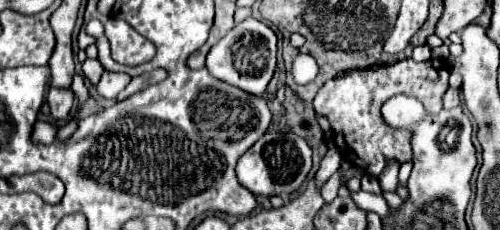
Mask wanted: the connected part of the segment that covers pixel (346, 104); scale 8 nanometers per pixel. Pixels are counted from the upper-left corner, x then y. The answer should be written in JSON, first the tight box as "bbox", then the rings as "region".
{"bbox":[313,59,449,175],"region":[[[413,59],[399,61],[395,65],[355,69],[347,71],[341,77],[329,79],[315,95],[313,107],[315,113],[329,119],[331,129],[335,131],[335,145],[345,161],[359,167],[369,175],[379,175],[389,159],[399,163],[411,161],[411,133],[393,129],[383,121],[381,107],[387,99],[395,95],[409,95],[423,103],[427,113],[441,111],[441,97],[447,91],[449,79],[448,65],[440,59],[430,59],[415,63]]]}

